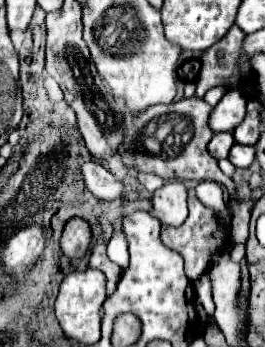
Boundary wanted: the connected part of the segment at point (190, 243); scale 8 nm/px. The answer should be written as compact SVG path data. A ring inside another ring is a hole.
M194 192L188 194L188 210L190 210L190 214L188 214L186 222L180 228L168 228L168 226L162 228L162 242L168 248L172 248L172 250L176 250L176 252L182 254L184 264L186 264L186 276L192 282L196 282L212 266L214 254L222 252L230 240L228 240L226 226L220 222L218 214L212 208L204 206Z

